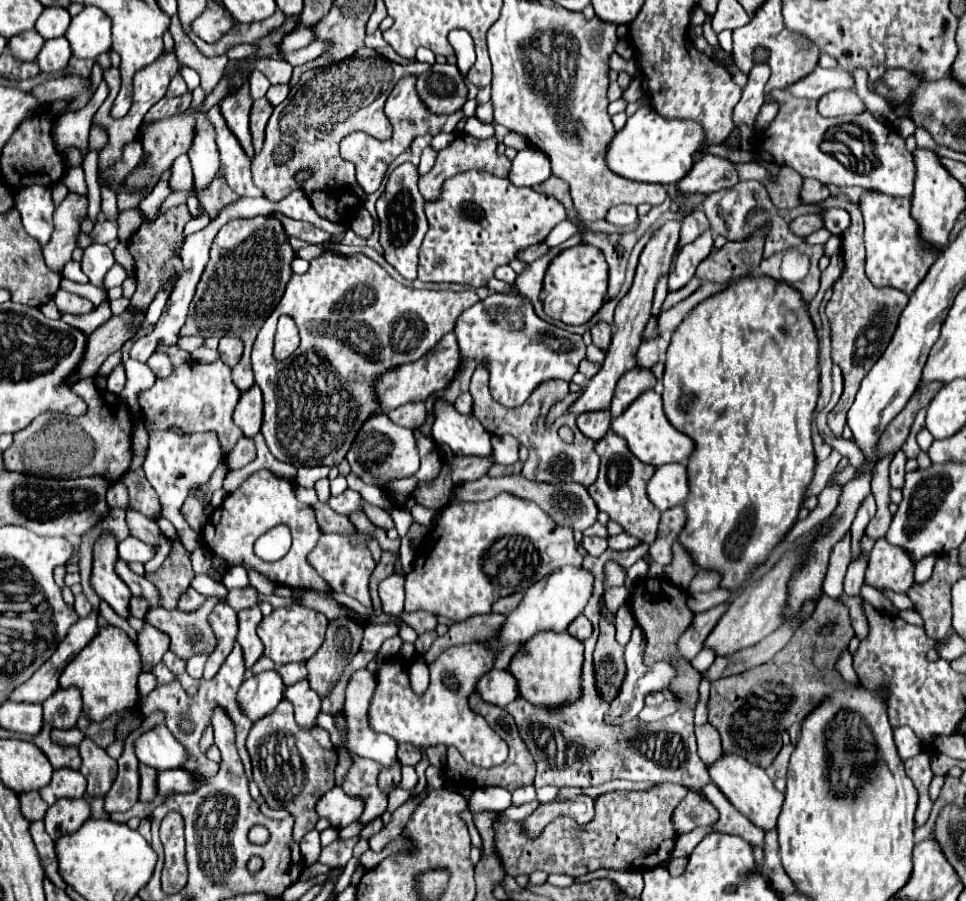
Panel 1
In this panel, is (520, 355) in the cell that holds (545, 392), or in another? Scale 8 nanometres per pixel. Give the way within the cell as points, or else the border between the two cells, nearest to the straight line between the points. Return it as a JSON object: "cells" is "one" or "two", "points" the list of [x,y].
{"cells":"two","points":[[480,365],[485,365],[489,369],[491,396],[493,396],[496,402],[505,406],[505,408],[522,406],[542,381],[563,379],[569,383]]}

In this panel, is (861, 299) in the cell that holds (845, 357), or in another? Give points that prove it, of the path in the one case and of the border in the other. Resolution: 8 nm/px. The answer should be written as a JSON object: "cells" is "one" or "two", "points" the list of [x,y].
{"cells":"one","points":[[856,326]]}

